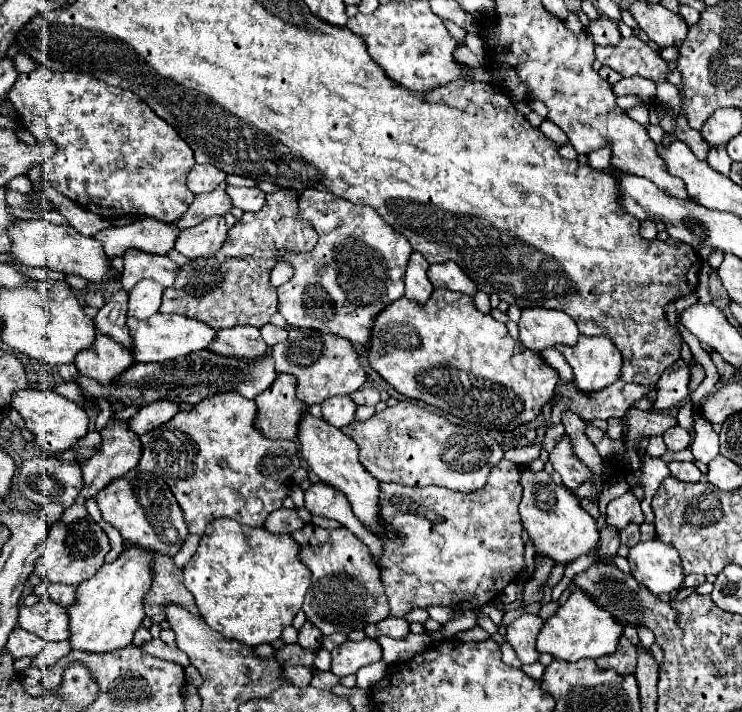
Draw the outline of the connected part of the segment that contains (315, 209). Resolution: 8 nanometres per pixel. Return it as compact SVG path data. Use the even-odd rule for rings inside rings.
M304 191L298 207L300 219L312 223L320 239L308 253L280 251L276 255L278 263L288 263L294 269L292 279L278 287L278 311L290 327L330 331L368 347L376 315L404 297L404 271L412 247L372 207L336 199L328 191Z

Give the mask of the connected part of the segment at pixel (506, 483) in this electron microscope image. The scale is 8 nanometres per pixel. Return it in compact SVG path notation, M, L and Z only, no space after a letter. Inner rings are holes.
M502 459L492 467L488 483L480 491L468 495L444 487L404 487L398 483L380 483L380 513L382 521L392 525L402 541L384 541L384 557L376 561L382 571L382 583L390 601L390 615L404 617L414 607L442 605L454 611L480 609L496 599L502 589L516 579L524 569L524 541L522 523L518 521L518 505L522 487L518 483L518 465Z

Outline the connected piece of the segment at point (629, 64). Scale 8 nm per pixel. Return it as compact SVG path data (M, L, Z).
M630 37L622 39L614 47L602 47L596 45L596 59L602 65L608 65L616 69L622 77L630 75L642 75L652 81L664 81L666 79L666 61L658 55L658 51L650 49L642 39Z

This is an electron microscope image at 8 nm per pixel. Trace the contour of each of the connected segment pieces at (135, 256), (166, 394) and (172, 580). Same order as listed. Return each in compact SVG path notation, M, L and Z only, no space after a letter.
M132 249L126 251L122 259L124 259L124 269L120 283L124 291L130 291L142 279L152 279L162 287L172 287L172 283L176 281L176 271L180 271L180 267L166 255L152 255Z
M208 349L196 351L192 355L164 361L164 363L134 363L126 373L122 373L112 385L102 387L94 379L78 377L76 383L80 385L82 393L86 397L106 397L108 401L122 401L126 405L148 405L152 401L170 399L180 405L196 405L204 401L208 395L220 393L220 391L236 391L244 395L246 399L254 399L262 391L266 391L274 379L278 377L278 371L274 369L272 355L262 355L260 359L236 359L236 357L224 357L216 355Z
M160 553L154 561L154 583L144 599L144 611L154 623L162 623L166 621L164 611L168 603L176 603L190 613L200 615L192 593L182 583L182 571L174 565L172 557Z

